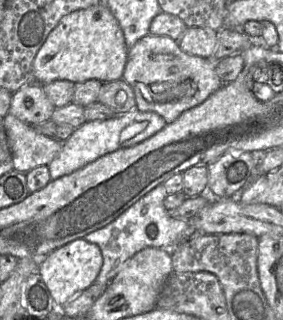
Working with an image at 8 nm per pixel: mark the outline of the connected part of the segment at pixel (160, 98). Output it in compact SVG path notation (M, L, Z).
M148 34L128 50L122 79L133 89L139 111L155 112L170 124L223 86L215 71L216 62L182 51L178 41L168 36Z

